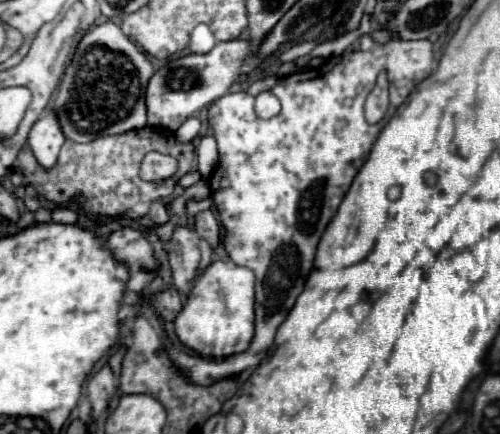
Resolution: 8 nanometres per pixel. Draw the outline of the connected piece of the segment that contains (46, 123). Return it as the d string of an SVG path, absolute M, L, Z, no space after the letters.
M53 110L47 112L47 116L39 118L29 134L27 144L35 152L35 158L41 166L51 168L57 162L57 154L65 142L65 136L61 132L61 126L57 124L57 116Z

